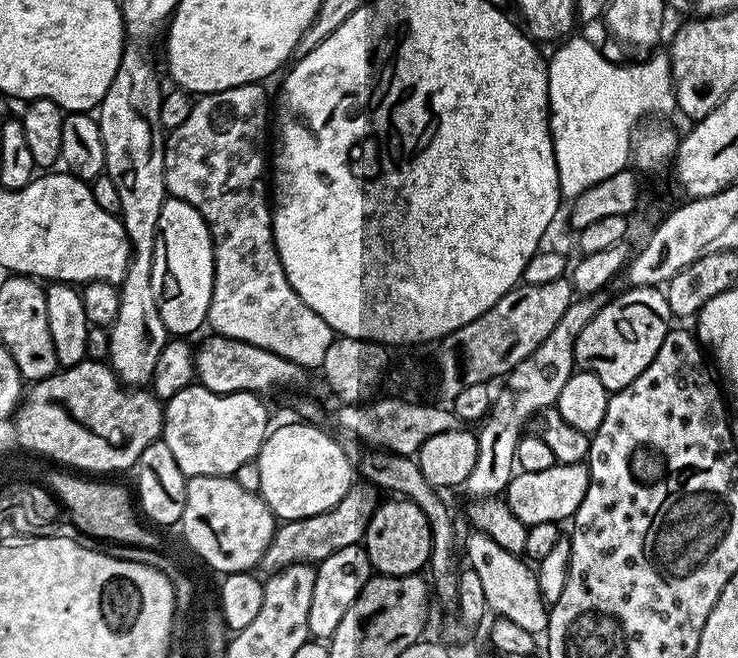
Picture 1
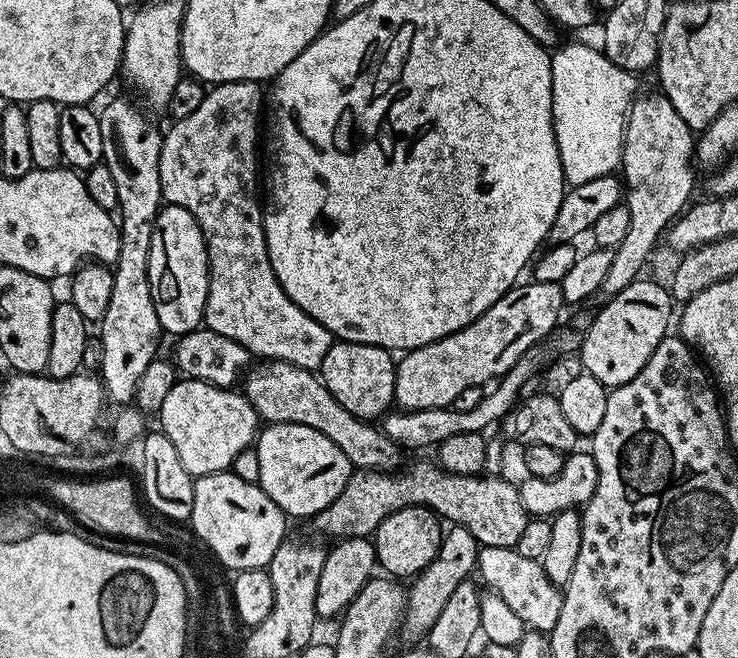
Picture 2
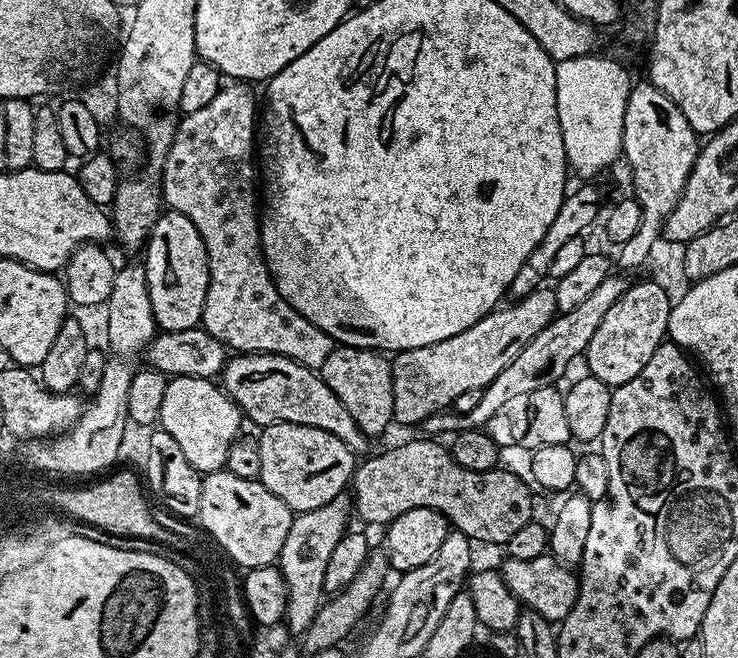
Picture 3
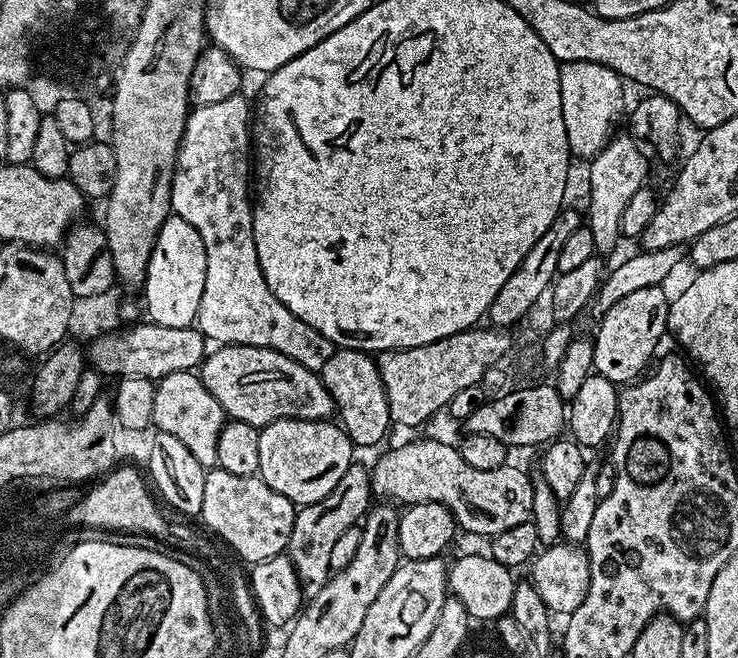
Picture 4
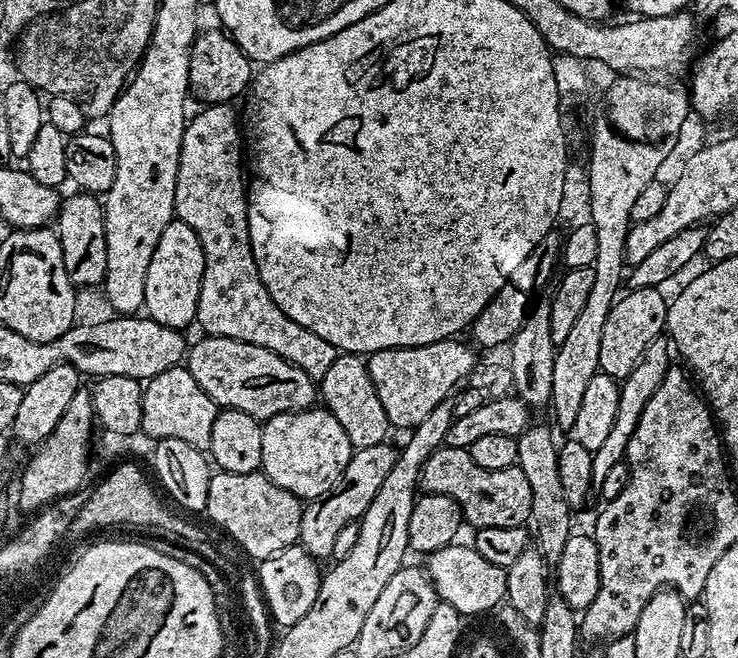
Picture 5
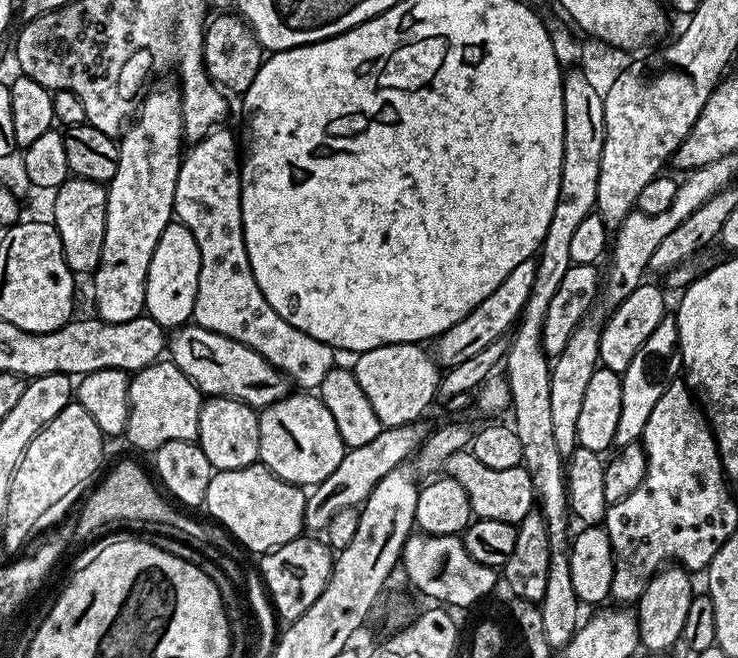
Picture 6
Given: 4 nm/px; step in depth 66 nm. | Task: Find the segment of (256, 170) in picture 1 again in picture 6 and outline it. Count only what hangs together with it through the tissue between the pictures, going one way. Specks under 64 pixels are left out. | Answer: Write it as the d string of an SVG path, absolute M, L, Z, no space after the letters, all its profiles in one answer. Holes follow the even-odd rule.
M221 126L221 127L219 127L219 128L214 128L214 129L212 129L212 131L210 131L210 132L208 132L208 133L207 133L207 134L205 134L205 135L204 135L204 136L203 136L203 138L202 138L202 139L201 139L201 140L198 140L198 141L195 141L195 143L193 143L193 144L192 144L192 145L191 145L191 147L189 147L189 148L192 148L192 149L190 149L190 150L189 150L189 152L188 152L188 149L187 149L187 151L185 151L185 152L184 152L184 153L183 153L183 156L182 156L182 159L181 159L181 161L180 161L180 169L179 169L179 170L178 170L178 182L177 182L177 183L176 183L176 185L175 185L175 186L174 186L174 206L173 206L173 207L172 207L172 210L173 210L173 213L174 213L174 216L175 216L175 219L176 219L176 220L177 220L177 221L179 221L179 223L181 223L181 224L185 224L185 226L186 226L186 227L187 227L187 228L188 228L188 229L189 229L189 230L190 230L190 234L194 234L194 242L198 242L198 254L199 254L199 255L200 255L200 273L199 273L199 274L198 274L198 294L197 294L197 295L196 295L196 301L195 301L195 302L194 302L194 310L193 310L193 311L192 311L192 320L193 320L193 321L195 321L195 323L197 323L197 324L199 324L199 325L200 325L200 327L202 327L202 328L205 328L205 329L206 329L206 330L210 330L210 331L211 331L211 332L217 332L217 333L218 333L218 334L222 334L222 335L223 335L223 336L225 336L225 337L226 337L226 338L234 338L234 339L235 339L235 340L237 340L237 341L238 341L238 342L242 342L242 343L243 343L243 344L245 344L245 345L246 345L246 346L250 346L250 347L251 347L251 348L252 348L252 349L254 349L254 351L256 351L256 352L257 352L257 353L258 353L258 354L262 354L262 358L266 358L266 359L267 359L267 360L269 360L269 361L270 361L270 362L271 362L271 364L272 364L272 365L273 365L273 366L274 366L274 367L275 367L275 368L277 368L277 370L278 370L278 371L279 371L279 372L283 372L283 373L284 373L284 375L285 375L285 376L287 376L287 377L288 377L288 379L289 379L289 381L291 381L291 383L292 383L292 384L293 384L293 385L295 385L295 387L296 387L296 388L297 388L297 389L300 389L300 390L316 390L316 389L319 389L319 387L320 387L320 383L321 383L321 382L322 382L322 378L326 378L326 374L330 374L330 370L331 370L331 369L332 369L332 367L333 367L333 366L334 366L334 365L335 365L335 364L336 364L336 363L337 363L337 360L336 360L336 356L337 356L337 353L336 353L336 352L335 352L335 351L334 351L334 349L333 349L333 348L331 348L331 346L330 346L330 345L328 345L328 344L327 344L327 343L326 343L326 342L318 342L318 338L310 338L310 334L306 334L306 333L305 333L305 332L303 332L303 331L302 331L302 330L298 330L298 329L297 329L297 328L295 328L295 327L294 327L294 326L290 326L290 322L286 322L286 318L282 318L282 317L281 317L281 316L280 316L280 315L278 315L278 314L277 314L277 312L273 312L273 311L269 311L269 306L268 306L268 304L267 304L267 303L266 303L266 301L264 301L264 295L263 295L263 294L262 294L262 290L258 290L258 282L254 282L254 274L253 274L253 273L252 273L252 271L251 271L251 270L250 270L250 262L249 262L249 261L248 261L248 255L247 255L247 254L246 254L246 238L245 238L245 237L244 237L244 231L243 231L243 230L242 230L242 198L241 198L241 197L240 197L240 165L241 165L241 163L242 163L242 156L241 156L241 153L240 153L240 152L239 152L239 151L238 151L238 148L237 148L237 152L236 152L236 140L235 140L235 138L234 138L234 137L232 137L232 136L231 136L231 134L230 134L230 133L228 133L228 132L227 132L227 130L226 130L226 129L227 129L227 127L224 127L224 126ZM268 311L269 311L269 312L268 312ZM263 312L265 312L265 313L267 313L267 312L268 312L268 313L267 313L267 315L268 315L268 316L264 316L264 317L262 317L262 318L261 318L261 320L256 320L256 321L254 321L254 322L253 322L253 324L252 324L252 315L256 315L256 316L260 316L260 315L262 315L262 314L263 314Z

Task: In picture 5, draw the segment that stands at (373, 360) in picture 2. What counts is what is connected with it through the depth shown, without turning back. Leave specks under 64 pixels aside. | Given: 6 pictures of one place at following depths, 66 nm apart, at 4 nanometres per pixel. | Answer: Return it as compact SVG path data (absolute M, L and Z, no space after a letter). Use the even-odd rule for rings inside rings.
M337 355L330 370L326 370L326 374L318 382L318 396L323 407L334 414L342 430L346 430L346 438L350 438L353 449L378 446L389 439L390 425L386 410L382 410L378 390L374 390L374 382L370 382L368 365L363 355Z

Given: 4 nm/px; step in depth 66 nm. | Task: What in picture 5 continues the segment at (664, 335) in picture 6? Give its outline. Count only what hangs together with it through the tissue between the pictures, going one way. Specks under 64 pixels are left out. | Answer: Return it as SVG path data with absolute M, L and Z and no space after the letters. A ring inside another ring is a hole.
M658 338L654 342L650 342L650 346L646 346L646 350L642 350L642 358L638 358L634 370L630 370L628 377L620 384L618 414L614 418L614 427L610 430L609 436L602 441L602 446L598 446L598 450L592 453L593 485L599 486L602 482L606 482L606 473L625 459L628 443L638 426L638 418L642 418L642 410L646 410L646 402L650 402L650 398L654 398L654 390L658 390L658 386L662 386L662 378L666 378L669 368L673 367L674 356L672 360L671 355L673 356L673 353L670 351L667 339Z

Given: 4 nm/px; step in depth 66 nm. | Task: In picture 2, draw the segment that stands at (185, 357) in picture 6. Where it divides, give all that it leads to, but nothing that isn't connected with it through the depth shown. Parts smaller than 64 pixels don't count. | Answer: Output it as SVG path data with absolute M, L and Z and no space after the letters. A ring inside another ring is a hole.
M269 360L249 367L243 384L242 394L252 403L261 421L268 424L301 424L310 426L310 430L318 430L318 434L326 434L326 438L330 438L334 446L346 454L356 470L395 472L401 467L400 445L385 434L383 427L350 414L350 410L346 410L342 402L330 394L330 390L326 390L324 381L315 371L281 360Z

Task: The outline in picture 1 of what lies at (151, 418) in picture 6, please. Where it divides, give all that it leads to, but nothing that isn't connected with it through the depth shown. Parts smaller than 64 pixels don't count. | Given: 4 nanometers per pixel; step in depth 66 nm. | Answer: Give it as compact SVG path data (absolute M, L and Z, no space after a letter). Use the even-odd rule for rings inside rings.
M193 382L187 388L178 390L163 405L164 428L162 439L170 446L170 454L174 454L174 462L178 462L178 470L182 470L185 478L193 476L230 476L235 477L238 466L250 464L260 454L260 447L268 437L268 408L255 392L235 392L234 394L214 394L206 390L204 385Z

